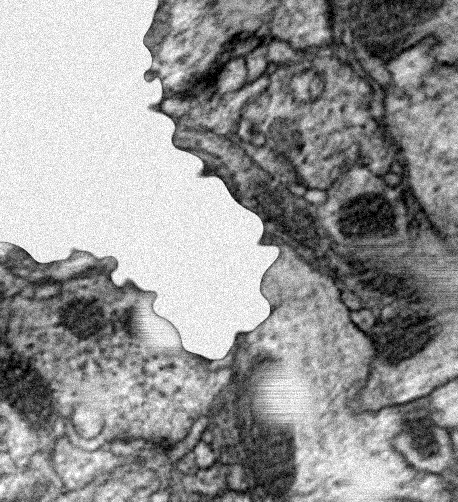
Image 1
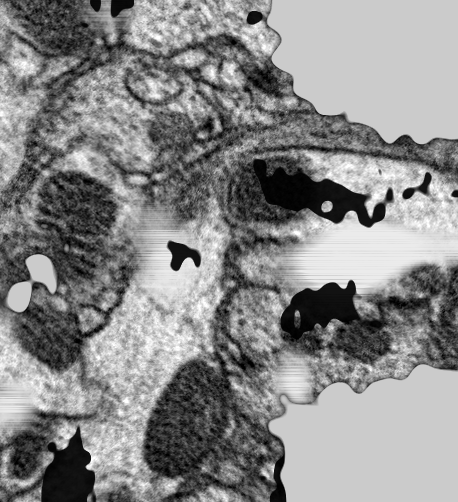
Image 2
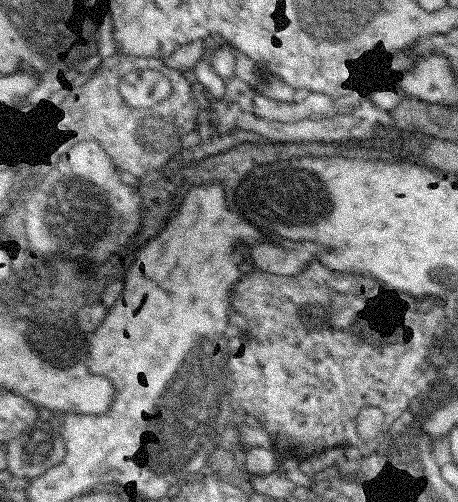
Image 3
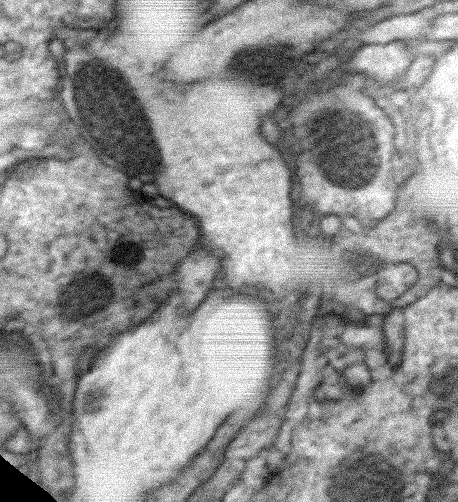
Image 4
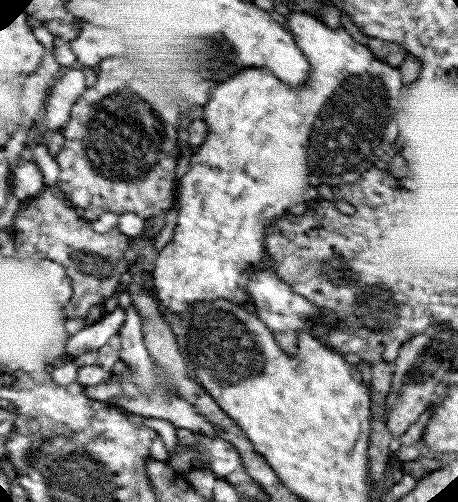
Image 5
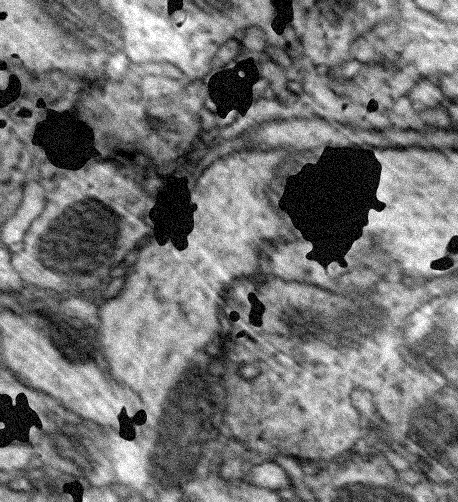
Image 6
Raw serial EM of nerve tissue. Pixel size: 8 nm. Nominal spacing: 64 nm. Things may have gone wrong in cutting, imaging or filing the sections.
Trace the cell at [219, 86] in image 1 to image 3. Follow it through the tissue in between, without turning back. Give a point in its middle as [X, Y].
[223, 65]

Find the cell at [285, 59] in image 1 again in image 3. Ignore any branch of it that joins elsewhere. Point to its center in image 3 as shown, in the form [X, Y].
[184, 59]

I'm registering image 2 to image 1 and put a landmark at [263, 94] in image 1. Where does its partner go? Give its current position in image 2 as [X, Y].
[199, 96]

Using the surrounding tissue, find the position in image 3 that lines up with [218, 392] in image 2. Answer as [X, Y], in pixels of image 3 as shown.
[218, 376]

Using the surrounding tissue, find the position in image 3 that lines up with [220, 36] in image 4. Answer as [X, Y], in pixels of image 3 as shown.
[58, 393]

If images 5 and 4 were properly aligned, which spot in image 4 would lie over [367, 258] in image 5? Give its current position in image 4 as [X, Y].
[96, 238]

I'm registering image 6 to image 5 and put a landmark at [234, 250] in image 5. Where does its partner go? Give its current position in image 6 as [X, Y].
[227, 250]

